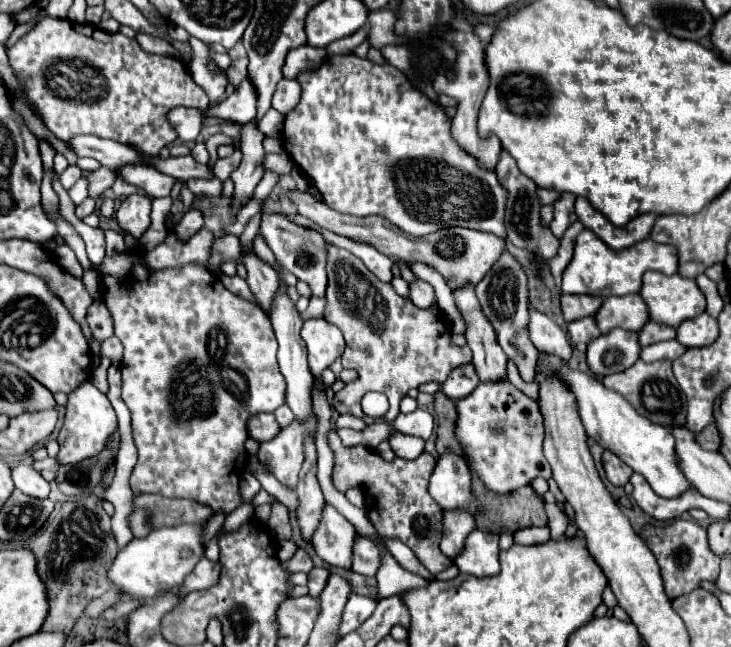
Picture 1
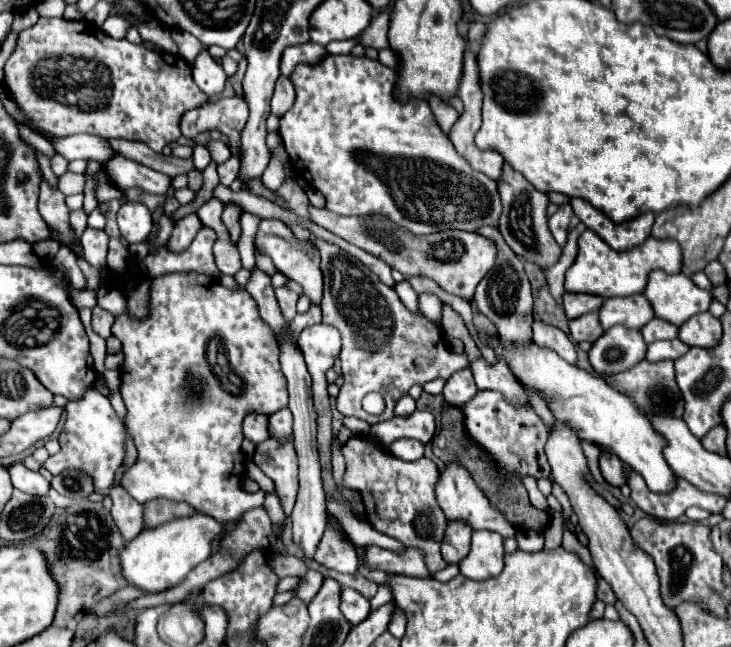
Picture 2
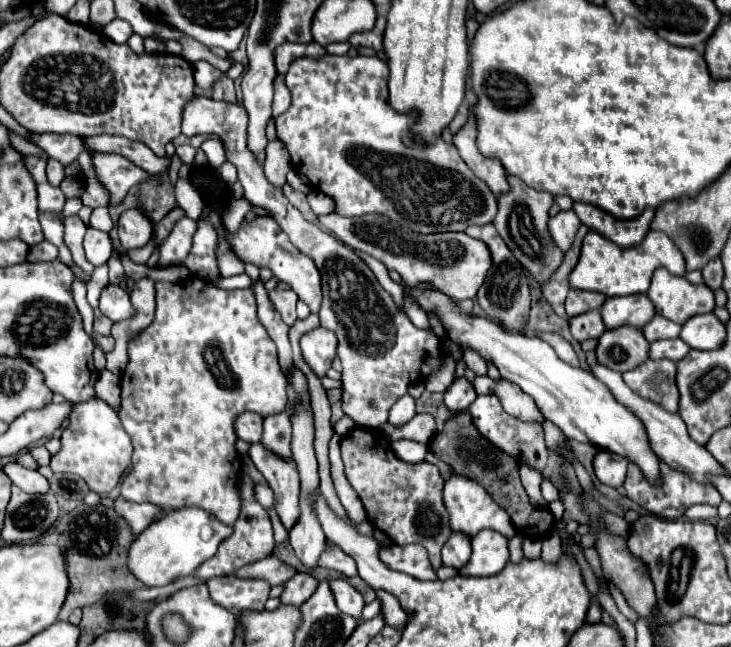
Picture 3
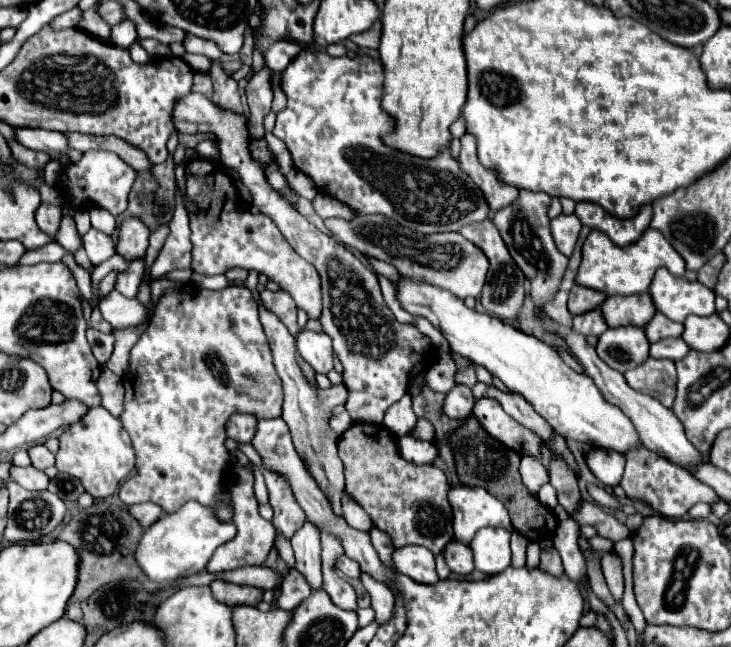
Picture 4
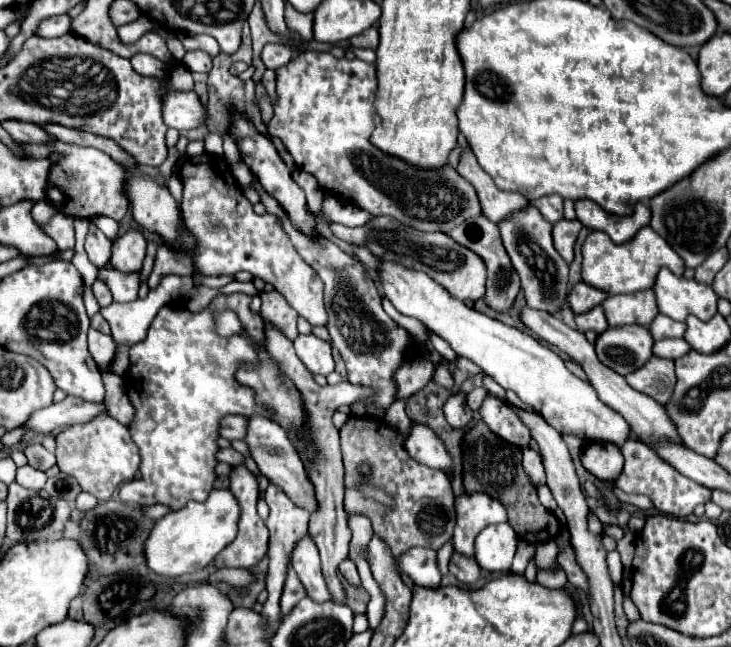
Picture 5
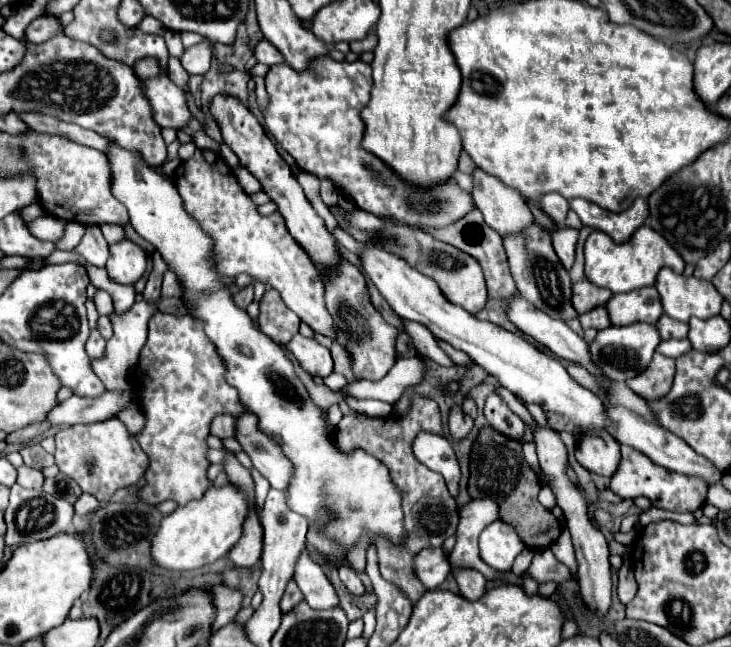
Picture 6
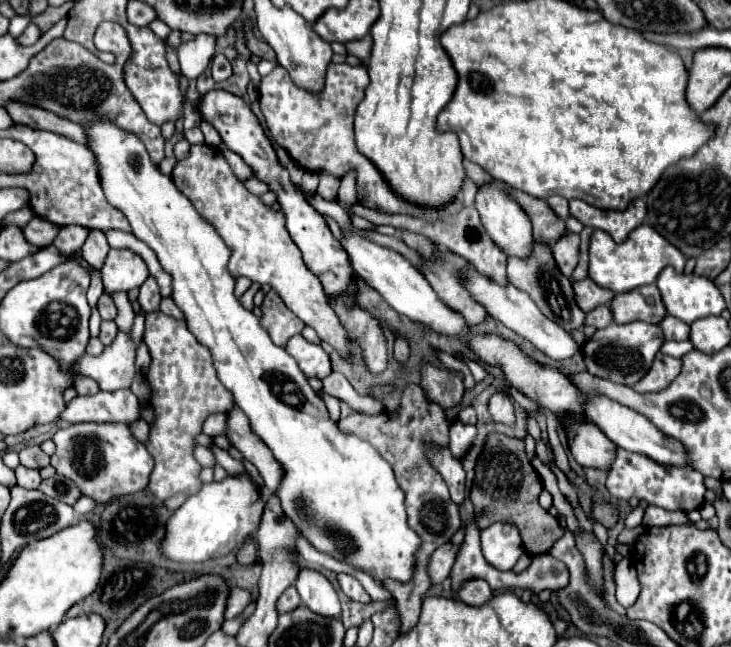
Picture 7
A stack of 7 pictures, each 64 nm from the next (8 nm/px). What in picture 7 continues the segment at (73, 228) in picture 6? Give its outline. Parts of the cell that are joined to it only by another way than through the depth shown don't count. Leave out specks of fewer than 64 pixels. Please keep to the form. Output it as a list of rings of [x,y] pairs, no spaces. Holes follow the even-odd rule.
[[[65,226],[60,228],[53,244],[65,254],[72,254],[84,244],[89,230],[81,226]]]

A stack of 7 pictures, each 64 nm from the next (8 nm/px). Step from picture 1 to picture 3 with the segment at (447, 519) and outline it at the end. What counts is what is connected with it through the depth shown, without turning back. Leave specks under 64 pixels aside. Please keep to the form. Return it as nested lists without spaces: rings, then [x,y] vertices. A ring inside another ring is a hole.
[[[452,532],[450,540],[442,548],[442,562],[446,566],[452,566],[452,568],[460,570],[468,564],[470,554],[472,554],[470,538],[468,536],[458,536],[458,532]]]

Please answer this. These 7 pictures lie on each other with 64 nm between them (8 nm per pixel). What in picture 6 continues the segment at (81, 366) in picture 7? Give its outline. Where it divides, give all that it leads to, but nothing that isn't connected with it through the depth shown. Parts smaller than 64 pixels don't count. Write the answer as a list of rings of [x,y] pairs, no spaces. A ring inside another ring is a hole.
[[[138,300],[126,314],[110,314],[112,326],[114,326],[114,336],[106,344],[106,354],[104,358],[92,360],[92,372],[98,374],[106,390],[128,390],[132,384],[132,374],[138,364],[138,352],[146,344],[146,332],[148,332],[148,320],[156,312],[156,304],[146,304],[144,300]]]

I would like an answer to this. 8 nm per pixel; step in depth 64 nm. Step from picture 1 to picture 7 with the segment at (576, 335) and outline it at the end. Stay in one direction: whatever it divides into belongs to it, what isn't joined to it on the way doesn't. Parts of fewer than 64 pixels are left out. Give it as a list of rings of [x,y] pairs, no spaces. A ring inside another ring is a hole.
[[[598,306],[586,314],[586,324],[594,328],[606,328],[612,324],[612,310],[610,306]]]

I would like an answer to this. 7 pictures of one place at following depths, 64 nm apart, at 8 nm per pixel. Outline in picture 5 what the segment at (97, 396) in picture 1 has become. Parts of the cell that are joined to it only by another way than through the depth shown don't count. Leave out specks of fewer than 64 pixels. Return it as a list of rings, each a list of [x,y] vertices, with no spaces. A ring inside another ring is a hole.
[[[108,414],[96,416],[90,424],[76,424],[56,434],[56,460],[64,474],[74,476],[82,490],[94,494],[100,502],[110,500],[122,482],[134,480],[140,468],[140,452],[130,438],[130,430]]]

